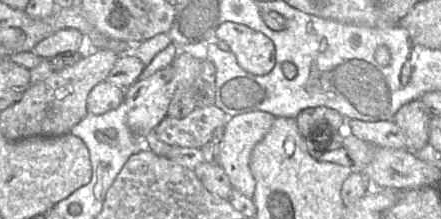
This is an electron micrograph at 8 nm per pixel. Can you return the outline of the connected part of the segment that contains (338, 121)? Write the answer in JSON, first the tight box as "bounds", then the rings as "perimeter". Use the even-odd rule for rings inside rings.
{"bounds":[296,106,351,139],"perimeter":[[[326,106],[306,108],[296,117],[298,130],[304,139],[312,137],[312,134],[338,132],[345,138],[351,134],[349,120],[350,118],[345,118],[338,111]]]}

